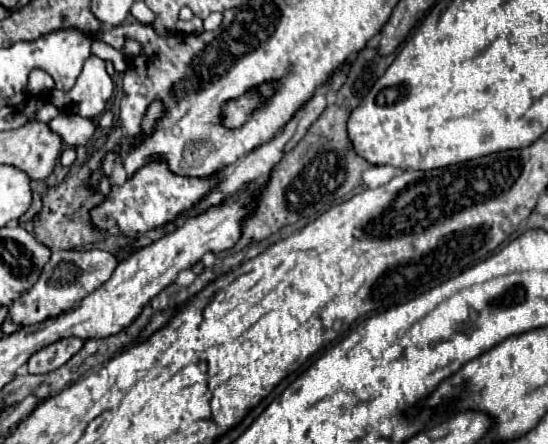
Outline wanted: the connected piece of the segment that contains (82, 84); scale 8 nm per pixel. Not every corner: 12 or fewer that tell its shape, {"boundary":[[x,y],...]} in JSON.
{"boundary":[[91,55],[69,91],[53,89],[61,113],[103,115],[113,81]]}

